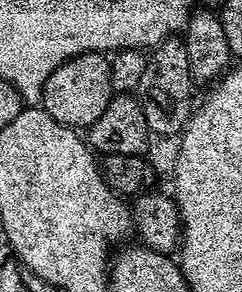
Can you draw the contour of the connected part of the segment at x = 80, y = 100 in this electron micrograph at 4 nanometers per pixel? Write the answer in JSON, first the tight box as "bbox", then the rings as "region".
{"bbox":[42,51,113,129],"region":[[[91,51],[90,53],[75,55],[74,58],[58,65],[58,69],[54,69],[54,73],[50,73],[44,86],[42,106],[46,113],[50,113],[50,117],[54,117],[54,121],[73,129],[87,129],[91,127],[94,121],[98,121],[98,117],[102,117],[102,113],[106,113],[106,105],[110,105],[113,94],[109,56],[99,51]]]}

